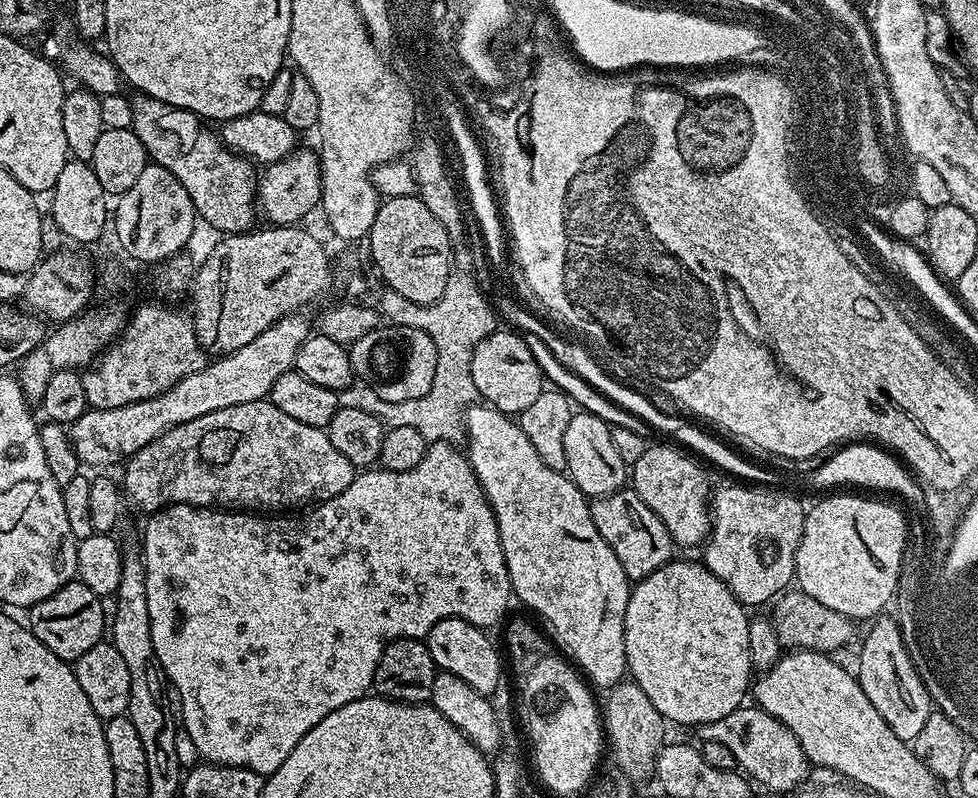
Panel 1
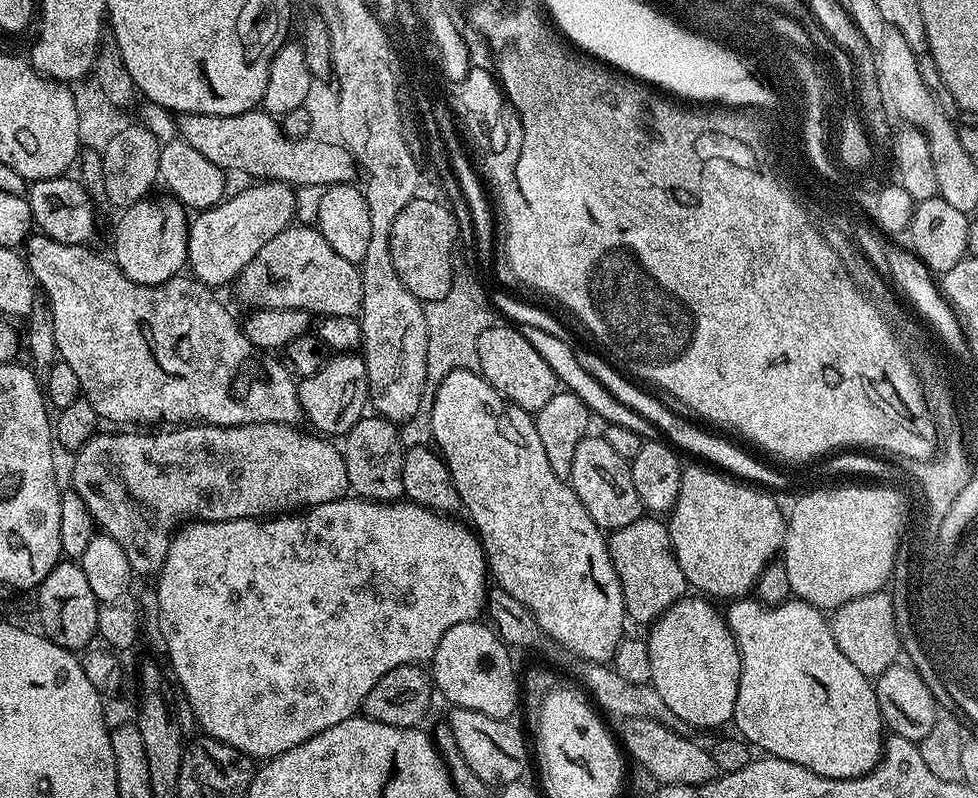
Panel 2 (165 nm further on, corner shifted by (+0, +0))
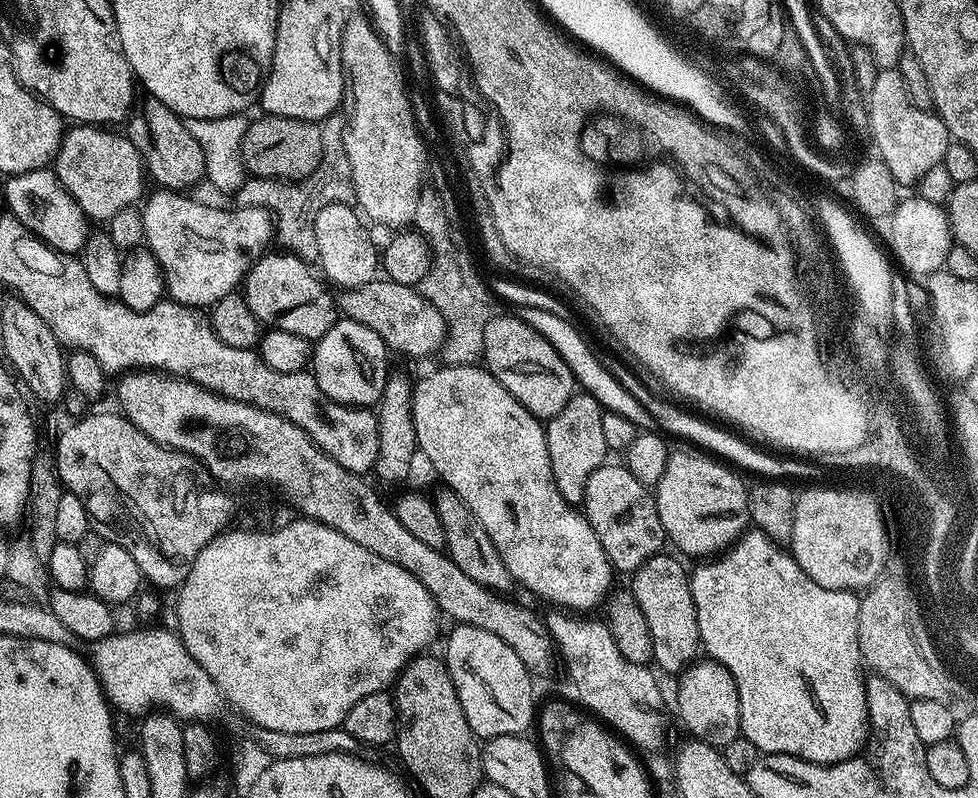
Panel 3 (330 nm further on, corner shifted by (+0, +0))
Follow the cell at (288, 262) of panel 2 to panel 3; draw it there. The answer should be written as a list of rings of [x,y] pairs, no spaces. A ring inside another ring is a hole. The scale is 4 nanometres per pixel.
[[[377,278],[364,284],[361,288],[350,288],[341,291],[338,296],[338,308],[347,319],[362,322],[362,326],[370,326],[378,338],[393,353],[402,352],[406,356],[428,356],[437,351],[444,340],[444,319],[432,306],[424,301],[424,297],[411,284],[399,284],[387,278]]]

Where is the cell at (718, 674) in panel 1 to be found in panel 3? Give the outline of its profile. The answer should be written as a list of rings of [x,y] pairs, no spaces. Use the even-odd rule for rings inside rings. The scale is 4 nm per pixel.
[[[700,658],[687,665],[679,673],[680,685],[676,688],[676,708],[680,711],[680,720],[688,727],[688,736],[709,744],[711,748],[723,750],[726,742],[734,742],[734,738],[742,735],[740,730],[740,703],[738,702],[738,686],[736,679],[716,660]]]

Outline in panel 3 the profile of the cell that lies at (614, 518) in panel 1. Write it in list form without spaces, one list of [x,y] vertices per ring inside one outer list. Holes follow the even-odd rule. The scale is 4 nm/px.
[[[664,555],[652,556],[631,573],[630,591],[638,606],[642,606],[642,614],[646,614],[646,626],[650,626],[650,642],[655,667],[661,673],[664,671],[679,674],[697,659],[702,645],[689,573],[687,571],[684,573],[684,568],[675,560],[677,559],[675,555],[672,555],[673,557]]]

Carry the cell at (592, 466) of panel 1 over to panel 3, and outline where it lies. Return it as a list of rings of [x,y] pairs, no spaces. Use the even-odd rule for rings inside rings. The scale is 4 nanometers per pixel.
[[[605,462],[586,482],[582,511],[590,522],[606,558],[617,573],[631,574],[665,547],[664,527],[658,518],[656,497],[623,463]]]

